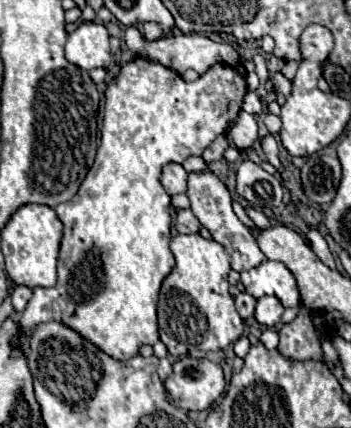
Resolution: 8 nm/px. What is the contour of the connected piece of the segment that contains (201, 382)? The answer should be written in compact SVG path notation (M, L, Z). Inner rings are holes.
M182 357L174 365L172 375L164 381L168 399L184 411L210 409L224 393L224 377L220 365L208 359Z

